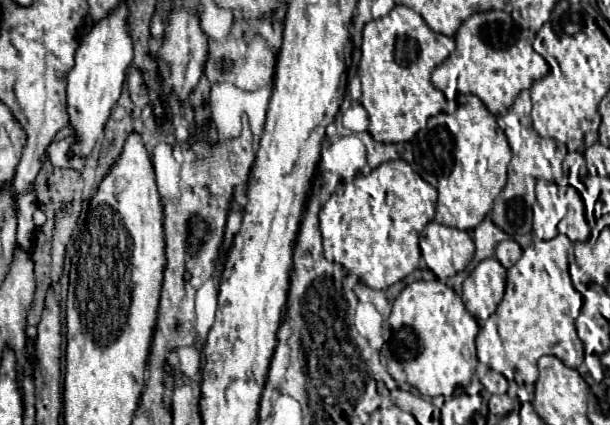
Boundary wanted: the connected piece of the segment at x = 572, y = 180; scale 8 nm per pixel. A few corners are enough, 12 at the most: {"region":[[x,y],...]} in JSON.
{"region":[[569,152],[568,186],[580,196],[589,195],[584,184],[588,171],[583,154]]}

